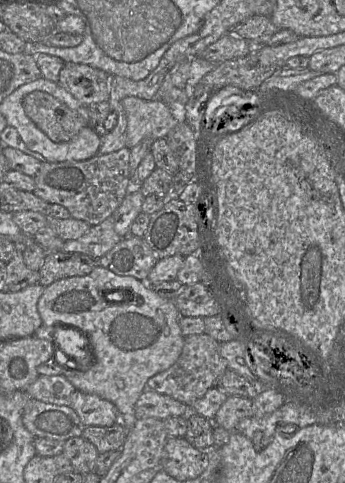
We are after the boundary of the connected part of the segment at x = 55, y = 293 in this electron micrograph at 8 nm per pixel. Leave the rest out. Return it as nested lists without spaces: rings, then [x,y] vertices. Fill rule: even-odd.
[[[96,265],[88,275],[63,278],[45,287],[37,307],[44,326],[69,325],[87,333],[92,344],[90,355],[94,356],[93,362],[86,370],[68,369],[64,376],[78,391],[95,394],[112,402],[119,412],[119,421],[128,430],[131,429],[137,420],[136,402],[147,389],[149,378],[172,366],[182,352],[185,340],[179,325],[182,316],[174,300],[159,296],[147,281],[138,280],[133,276],[119,276],[107,268]],[[113,291],[125,293],[127,299],[121,302],[108,302],[105,293]]]

